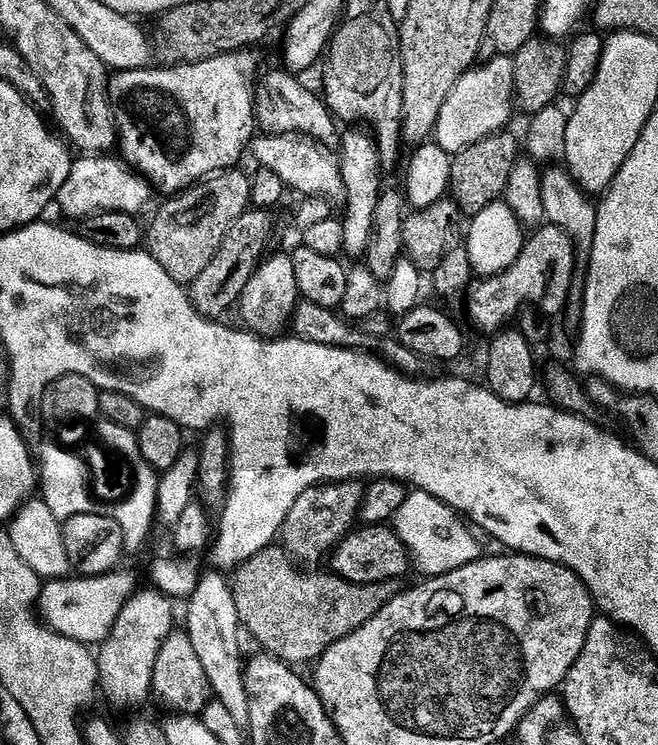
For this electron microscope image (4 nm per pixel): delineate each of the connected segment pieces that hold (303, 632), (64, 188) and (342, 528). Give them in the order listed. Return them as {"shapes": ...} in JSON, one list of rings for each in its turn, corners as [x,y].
{"shapes":[[[[269,546],[263,552],[256,552],[249,560],[243,561],[231,573],[230,585],[234,604],[237,606],[237,618],[243,631],[248,631],[264,647],[261,649],[267,655],[276,656],[289,666],[311,665],[319,661],[326,649],[350,633],[357,632],[362,625],[370,622],[370,618],[377,616],[381,607],[394,595],[387,583],[351,584],[335,574],[311,576],[308,572],[298,572],[291,568],[294,566],[286,559],[285,553],[275,547]]],[[[88,154],[73,161],[70,174],[60,182],[56,190],[56,202],[68,217],[84,220],[100,211],[122,212],[135,216],[140,214],[139,211],[147,204],[150,194],[152,195],[151,185],[119,159],[116,161],[112,158],[115,157]]],[[[336,482],[318,484],[298,494],[296,501],[288,505],[278,525],[278,540],[283,551],[293,561],[320,560],[324,555],[325,559],[348,535],[354,524],[354,508],[351,503],[348,505],[348,500],[340,488],[343,487]]]]}

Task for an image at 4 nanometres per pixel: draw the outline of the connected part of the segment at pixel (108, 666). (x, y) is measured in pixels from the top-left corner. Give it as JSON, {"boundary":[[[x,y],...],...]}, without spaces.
{"boundary":[[[157,589],[136,591],[124,604],[114,626],[97,651],[99,691],[116,704],[128,704],[133,698],[151,695],[154,662],[162,642],[174,630],[173,601]]]}

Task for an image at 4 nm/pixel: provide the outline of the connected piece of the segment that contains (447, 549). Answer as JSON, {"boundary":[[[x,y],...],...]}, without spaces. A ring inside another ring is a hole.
{"boundary":[[[419,490],[411,494],[413,496],[399,501],[394,515],[394,531],[408,549],[411,567],[417,568],[422,574],[421,577],[445,576],[481,559],[482,551],[480,552],[480,544],[476,541],[477,533],[471,527],[463,528],[460,524],[452,525],[450,521],[444,520],[440,513],[442,505],[434,497]]]}

